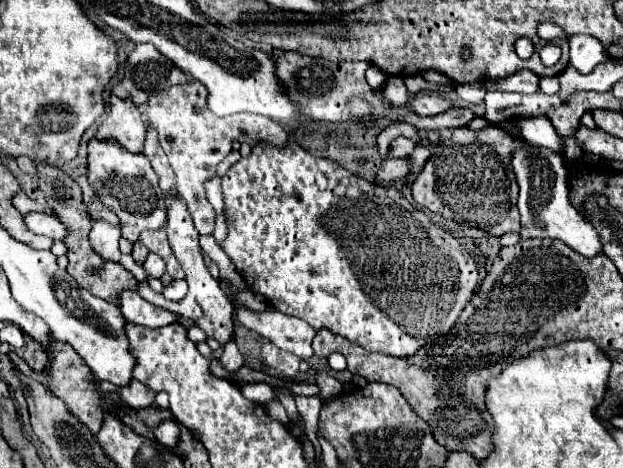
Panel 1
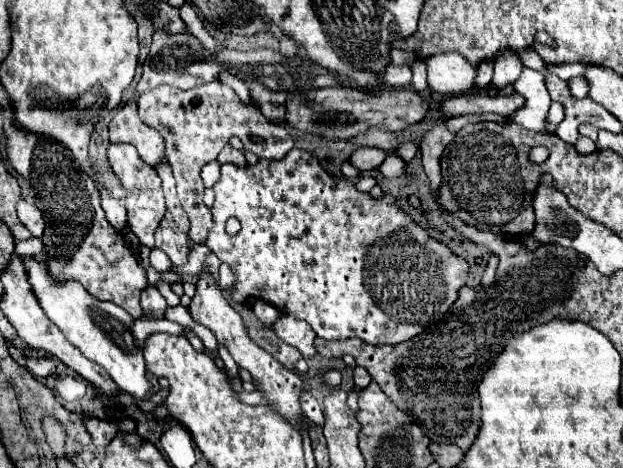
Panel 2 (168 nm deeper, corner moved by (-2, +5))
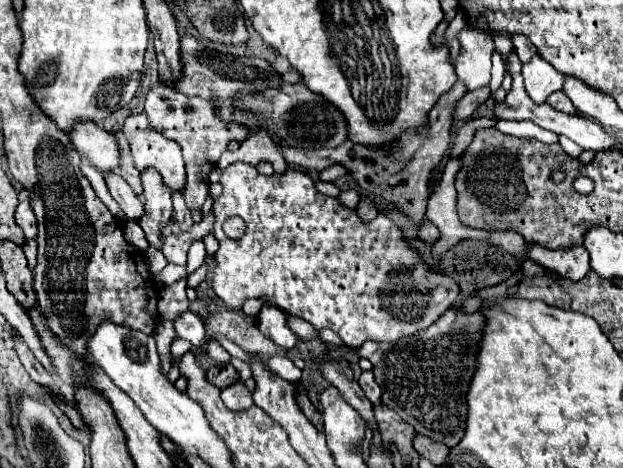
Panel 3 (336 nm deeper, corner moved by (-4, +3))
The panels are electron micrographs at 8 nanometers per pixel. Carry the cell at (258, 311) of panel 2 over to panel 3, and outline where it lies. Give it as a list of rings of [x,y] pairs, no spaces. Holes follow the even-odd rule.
[[[262,305],[258,313],[258,329],[270,337],[274,343],[282,345],[284,349],[292,349],[296,345],[296,333],[288,327],[286,313],[272,305]]]

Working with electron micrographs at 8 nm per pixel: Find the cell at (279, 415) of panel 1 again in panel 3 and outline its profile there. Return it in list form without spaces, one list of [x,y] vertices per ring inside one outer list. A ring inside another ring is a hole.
[[[236,381],[230,387],[222,389],[222,401],[230,409],[248,409],[254,403],[252,393],[246,389],[246,385],[242,381]]]

